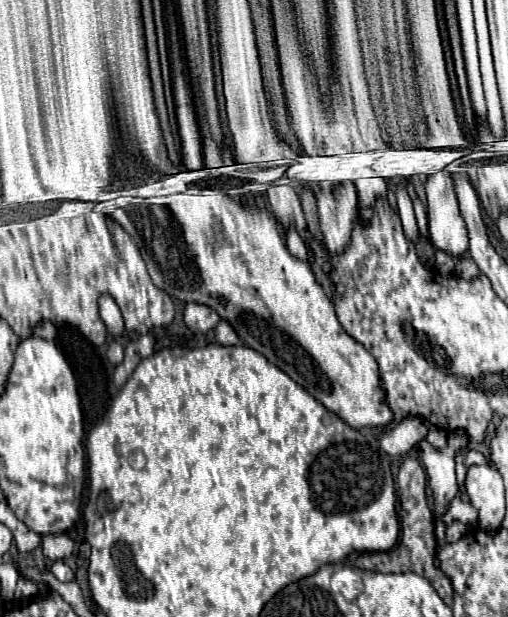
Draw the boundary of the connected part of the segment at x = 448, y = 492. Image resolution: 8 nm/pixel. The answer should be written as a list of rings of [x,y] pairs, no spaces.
[[[453,431],[449,433],[449,447],[443,451],[433,449],[427,441],[421,441],[417,445],[419,457],[425,465],[425,471],[429,475],[429,485],[433,489],[434,507],[433,515],[435,517],[435,537],[437,537],[437,549],[445,545],[443,540],[443,522],[439,517],[443,515],[443,507],[447,507],[449,499],[457,495],[457,479],[455,472],[455,461],[453,461],[453,451],[456,451],[461,445],[467,445],[469,439],[463,431]]]

